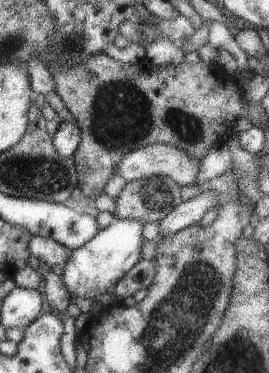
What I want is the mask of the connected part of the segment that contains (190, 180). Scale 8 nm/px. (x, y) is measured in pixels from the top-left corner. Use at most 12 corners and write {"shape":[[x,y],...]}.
{"shape":[[172,145],[124,153],[114,174],[126,182],[166,176],[194,183],[200,162]]}

